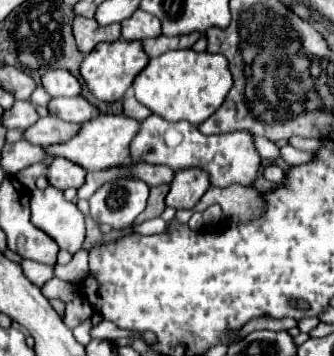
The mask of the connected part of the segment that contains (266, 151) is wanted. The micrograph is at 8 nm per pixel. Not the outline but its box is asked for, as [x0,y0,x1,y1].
[256,137,280,163]

